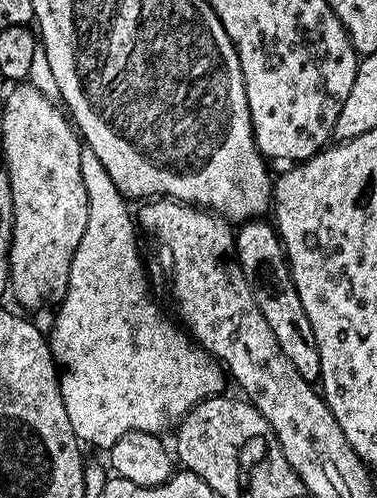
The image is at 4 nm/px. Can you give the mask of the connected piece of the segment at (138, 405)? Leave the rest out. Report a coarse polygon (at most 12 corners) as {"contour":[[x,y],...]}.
{"contour":[[82,153],[89,223],[49,344],[103,451],[229,385],[151,298],[128,198]]}

